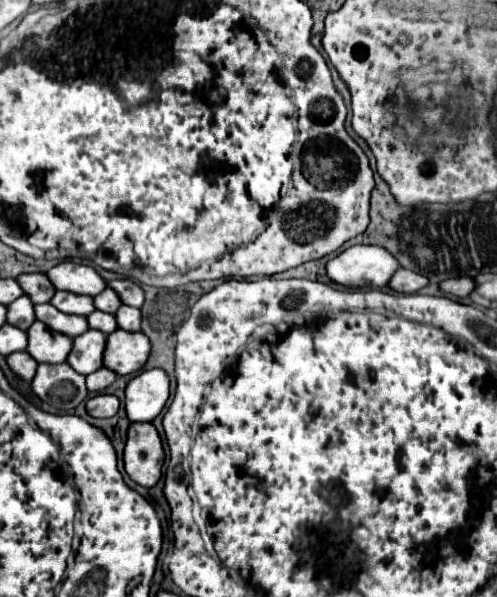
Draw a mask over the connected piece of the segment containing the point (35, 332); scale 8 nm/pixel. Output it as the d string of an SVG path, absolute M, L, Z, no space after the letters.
M34 321L28 329L28 349L38 363L62 363L72 351L72 339L50 331L40 321Z

